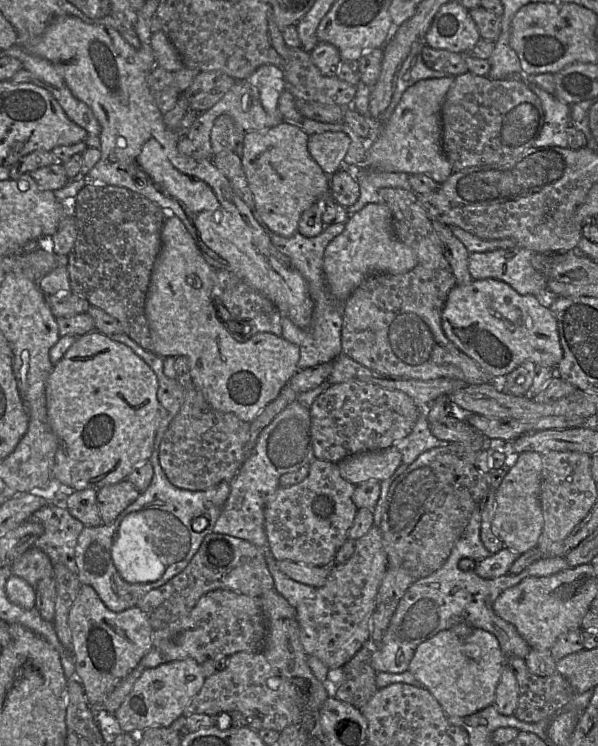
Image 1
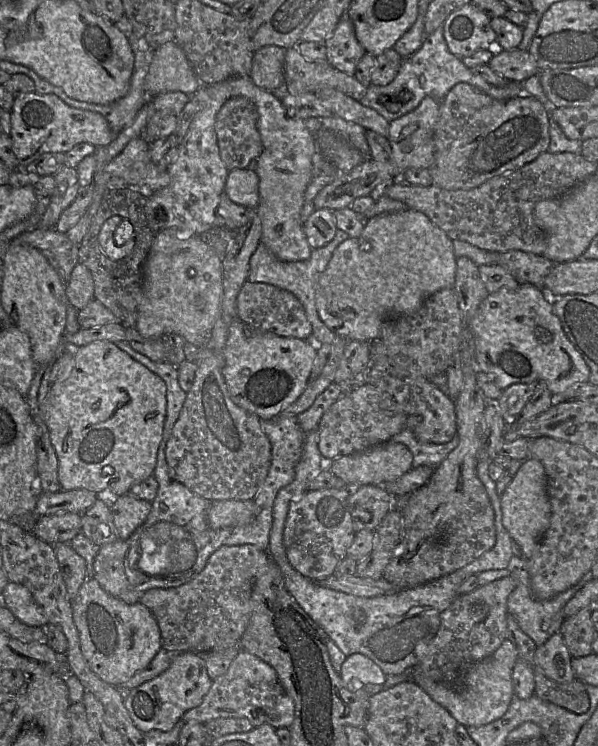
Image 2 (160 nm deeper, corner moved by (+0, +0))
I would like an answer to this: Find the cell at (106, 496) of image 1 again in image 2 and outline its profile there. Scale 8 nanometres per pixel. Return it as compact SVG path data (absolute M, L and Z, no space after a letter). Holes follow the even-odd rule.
M131 494L115 497L110 510L118 538L127 540L142 524L151 511L151 502Z

